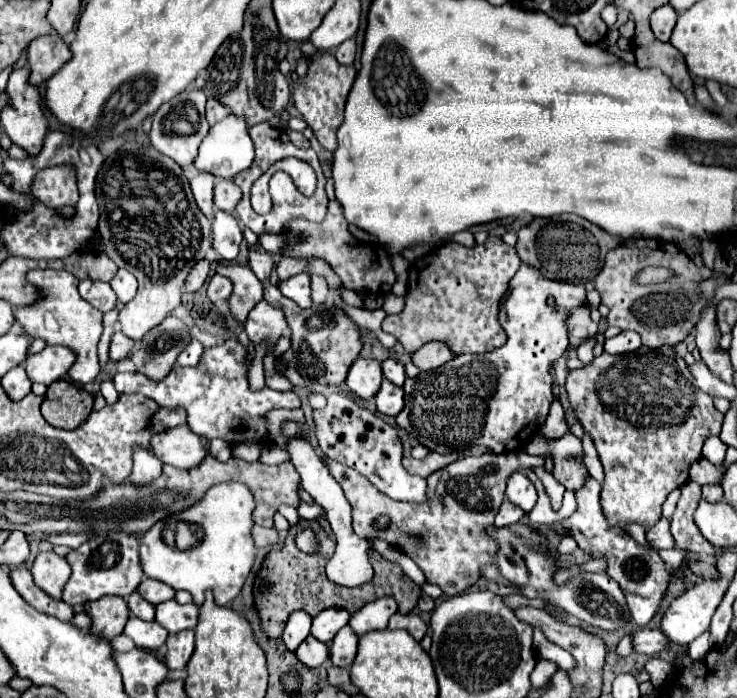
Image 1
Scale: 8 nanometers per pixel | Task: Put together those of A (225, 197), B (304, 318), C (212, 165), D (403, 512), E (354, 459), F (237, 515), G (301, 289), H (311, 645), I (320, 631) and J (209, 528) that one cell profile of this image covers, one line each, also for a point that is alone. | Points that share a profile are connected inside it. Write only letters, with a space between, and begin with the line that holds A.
A
B
C
D
E
F J
G
H
I

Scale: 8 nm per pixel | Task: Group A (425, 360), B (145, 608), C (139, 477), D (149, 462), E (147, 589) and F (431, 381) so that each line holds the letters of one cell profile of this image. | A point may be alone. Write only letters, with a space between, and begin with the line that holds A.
A
B
C D
E
F

